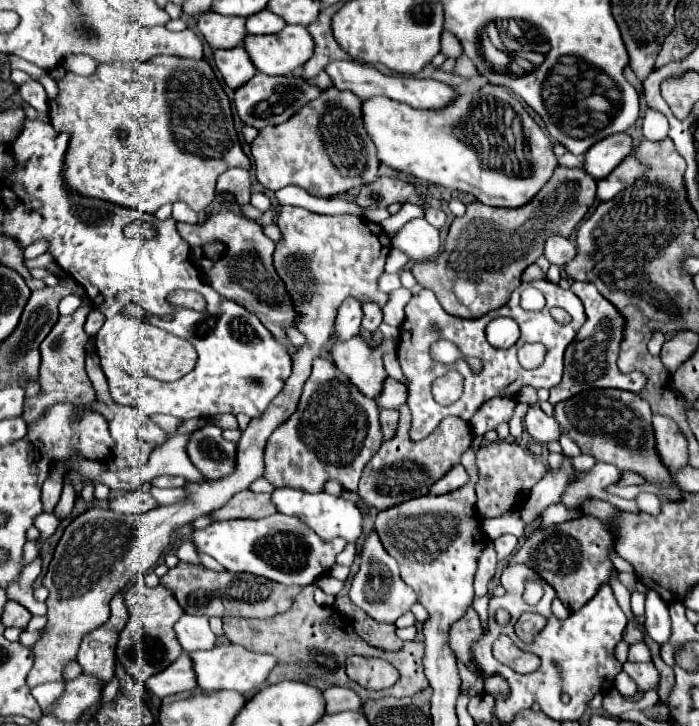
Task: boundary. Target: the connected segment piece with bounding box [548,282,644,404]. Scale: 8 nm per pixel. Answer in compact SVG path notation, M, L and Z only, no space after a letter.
M572 282L570 290L582 300L588 318L586 318L584 326L580 328L580 332L576 334L576 338L566 348L564 376L562 376L562 382L550 390L548 402L558 404L558 402L562 402L562 400L566 400L566 398L570 398L570 396L574 396L582 390L590 390L590 388L618 388L618 390L638 392L644 384L642 374L630 374L628 376L628 374L622 374L616 366L618 348L620 348L620 340L622 340L624 318L620 316L620 312L606 298L600 296L600 292L594 288L594 284Z

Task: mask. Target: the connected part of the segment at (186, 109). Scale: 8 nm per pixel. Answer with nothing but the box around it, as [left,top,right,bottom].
[50,56,250,214]

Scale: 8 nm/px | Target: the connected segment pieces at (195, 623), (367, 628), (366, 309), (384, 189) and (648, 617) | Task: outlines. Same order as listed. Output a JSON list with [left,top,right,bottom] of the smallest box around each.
[[176,614,216,652],[334,596,404,652],[362,304,382,332],[356,178,420,208],[644,590,670,644]]

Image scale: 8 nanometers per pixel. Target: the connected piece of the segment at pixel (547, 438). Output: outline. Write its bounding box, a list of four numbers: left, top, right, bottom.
[524,404,560,444]

